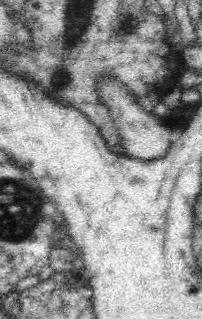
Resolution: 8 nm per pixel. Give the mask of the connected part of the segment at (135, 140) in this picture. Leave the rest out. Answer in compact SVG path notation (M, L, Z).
M98 77L98 96L100 102L104 102L110 110L110 116L114 120L114 125L118 128L121 137L120 147L123 148L126 156L136 159L154 160L166 155L168 147L174 142L176 132L170 127L164 126L153 112L146 112L130 94L130 90L125 85L117 81L110 81L105 77Z

